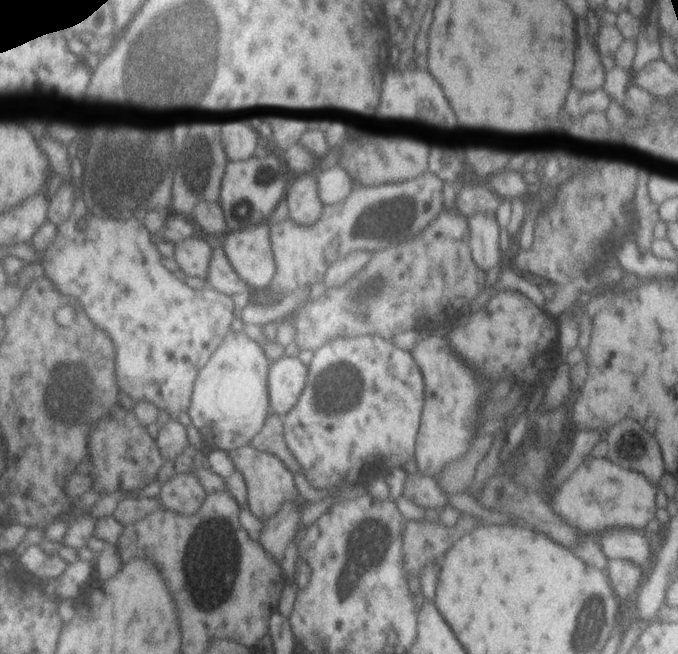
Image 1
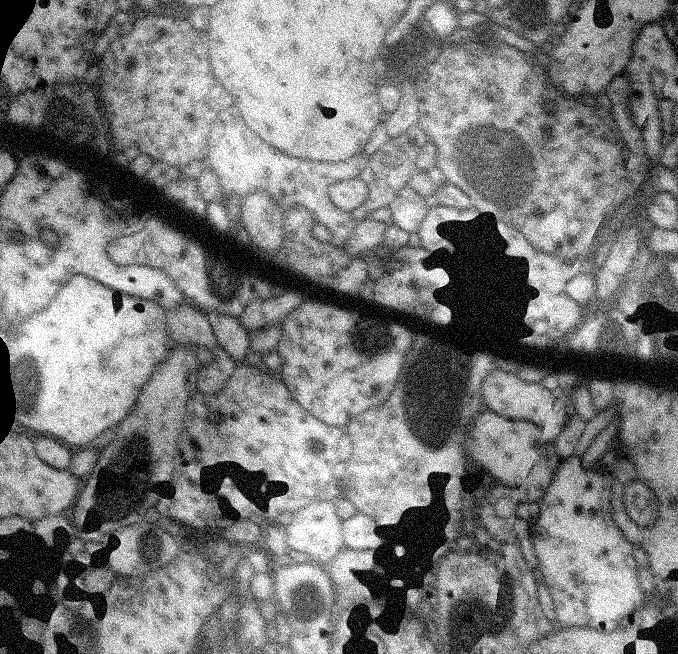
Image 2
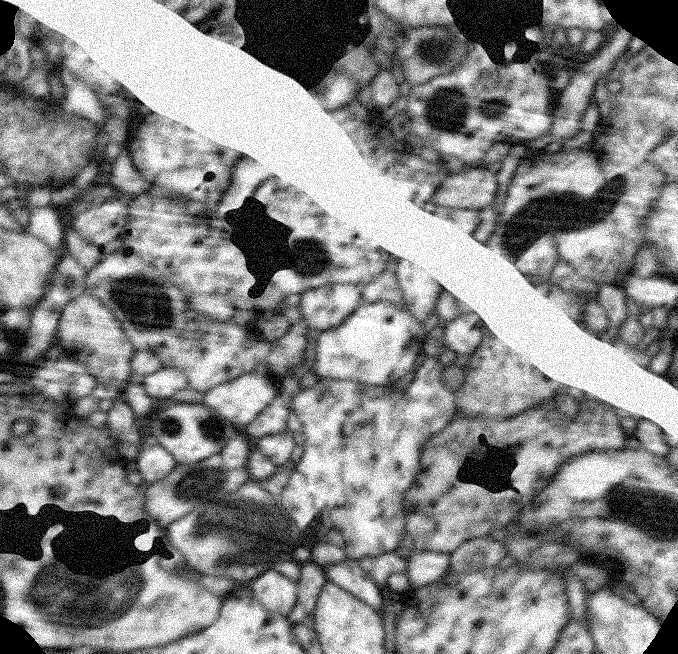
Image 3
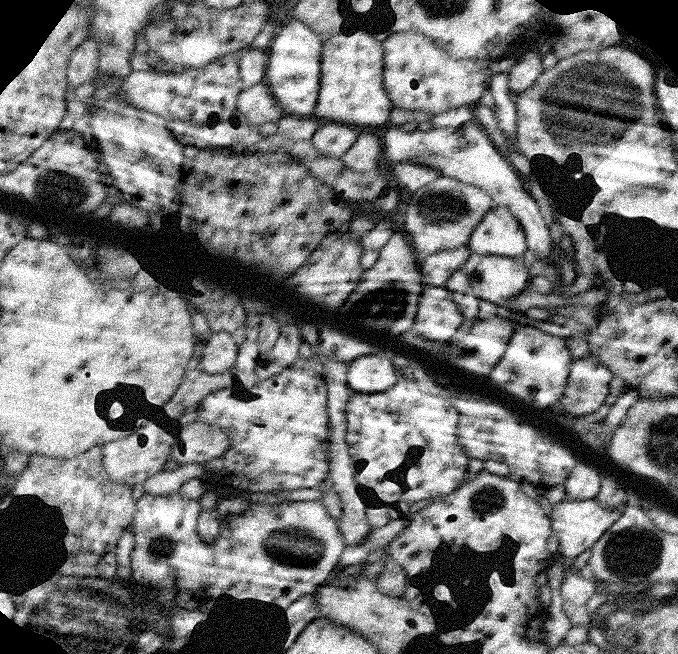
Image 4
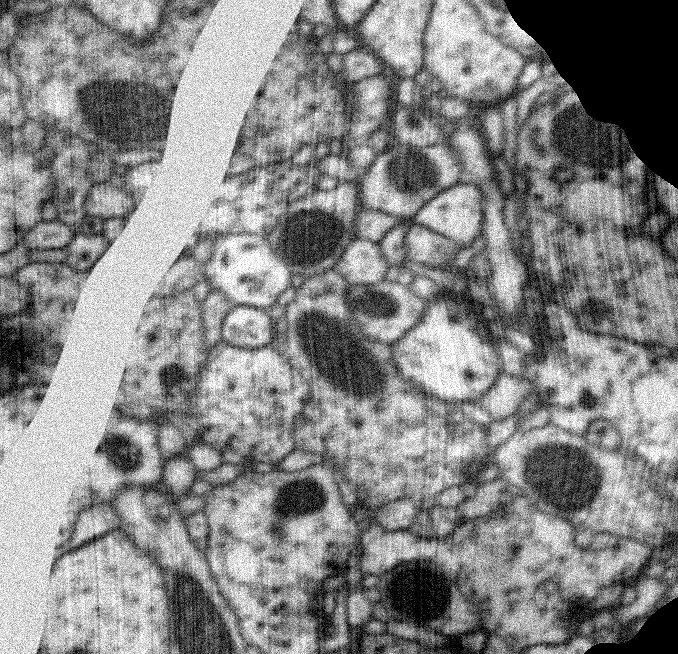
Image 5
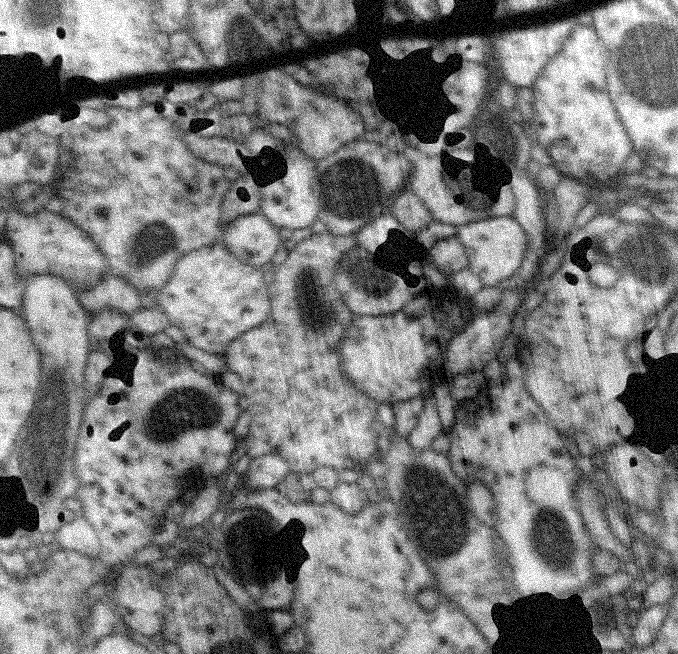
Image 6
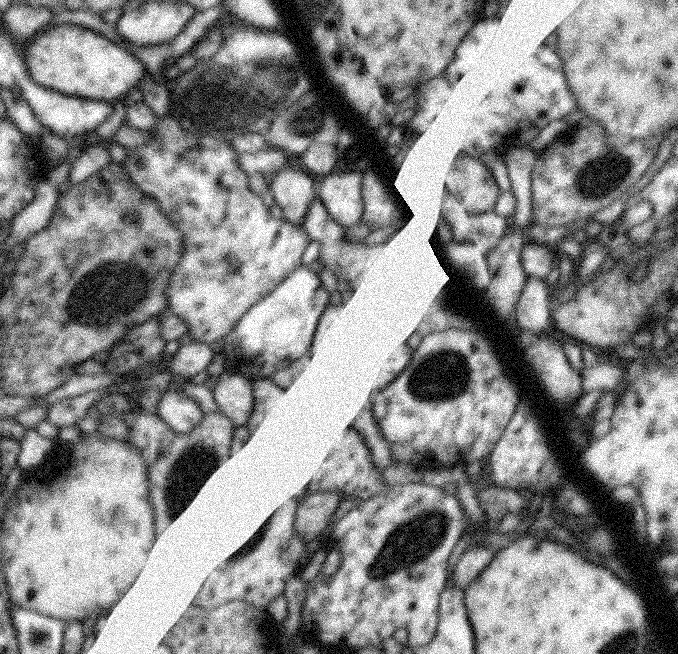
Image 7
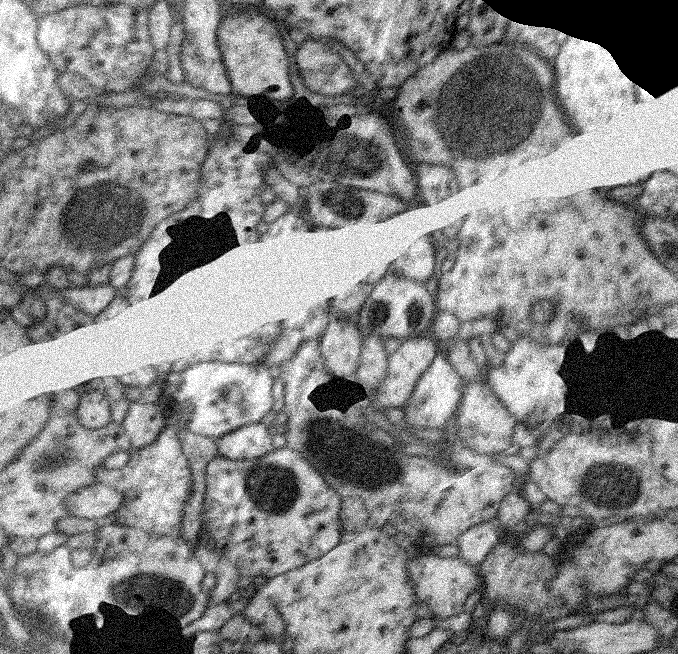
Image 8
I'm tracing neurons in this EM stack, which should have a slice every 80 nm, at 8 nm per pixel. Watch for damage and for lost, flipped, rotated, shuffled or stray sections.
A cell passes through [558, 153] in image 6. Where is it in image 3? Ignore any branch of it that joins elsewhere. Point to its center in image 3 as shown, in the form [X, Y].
[277, 591]

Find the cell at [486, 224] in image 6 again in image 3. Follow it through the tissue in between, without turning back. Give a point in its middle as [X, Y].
[155, 462]

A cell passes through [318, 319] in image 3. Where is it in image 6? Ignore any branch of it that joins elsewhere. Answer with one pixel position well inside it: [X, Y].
[251, 241]

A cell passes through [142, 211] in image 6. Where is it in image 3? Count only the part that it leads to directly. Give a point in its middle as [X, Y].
[420, 274]

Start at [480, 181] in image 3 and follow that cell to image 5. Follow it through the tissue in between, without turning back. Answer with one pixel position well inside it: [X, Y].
[7, 297]

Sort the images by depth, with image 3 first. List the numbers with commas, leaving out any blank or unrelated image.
3, 1, 7, 8, 2, 4, 5, 6

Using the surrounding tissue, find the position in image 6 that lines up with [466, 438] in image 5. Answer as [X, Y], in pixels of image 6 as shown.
[368, 429]

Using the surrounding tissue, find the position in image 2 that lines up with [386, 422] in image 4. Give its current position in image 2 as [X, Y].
[357, 324]

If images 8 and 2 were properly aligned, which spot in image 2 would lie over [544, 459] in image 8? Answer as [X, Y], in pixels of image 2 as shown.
[473, 565]

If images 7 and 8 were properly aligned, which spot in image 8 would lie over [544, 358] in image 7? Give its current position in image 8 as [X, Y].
[454, 573]

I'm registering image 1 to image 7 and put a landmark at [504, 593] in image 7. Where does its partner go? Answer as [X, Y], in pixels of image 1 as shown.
[471, 585]

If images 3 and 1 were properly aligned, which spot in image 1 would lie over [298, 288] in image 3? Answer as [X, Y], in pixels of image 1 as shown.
[314, 362]

